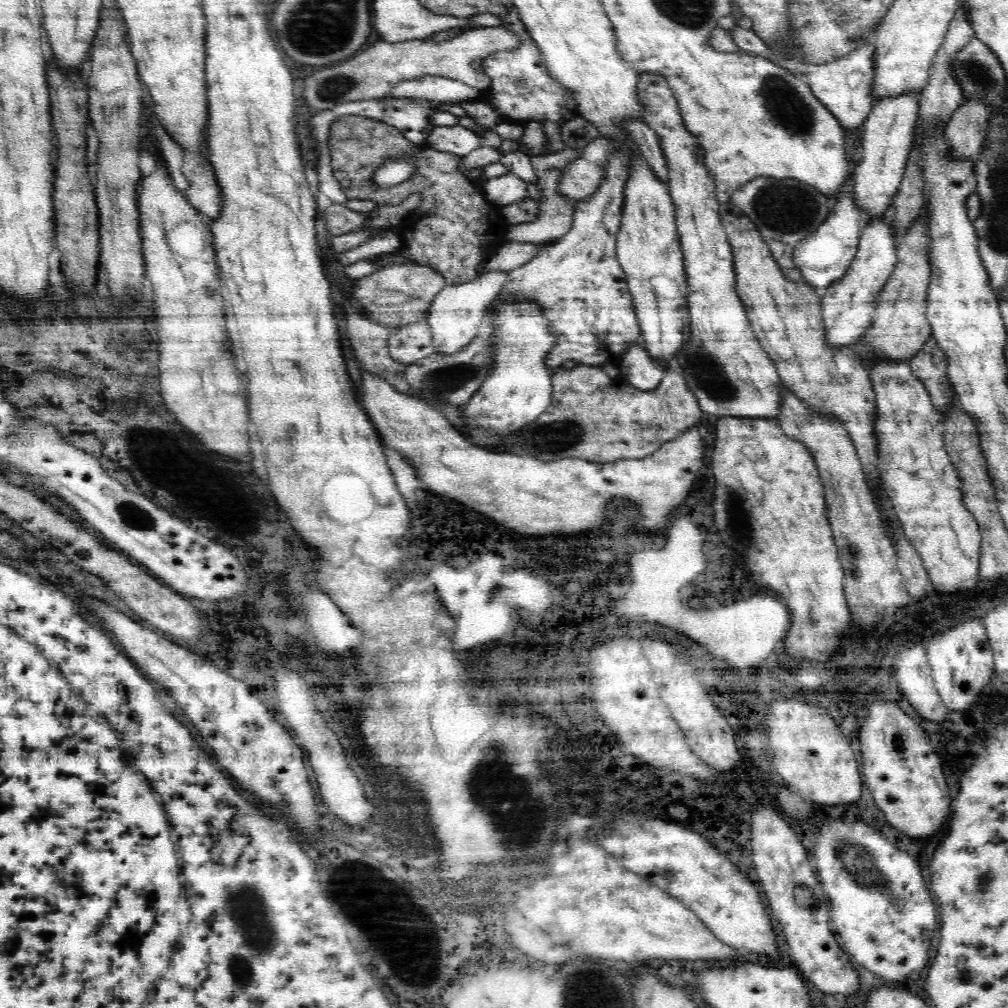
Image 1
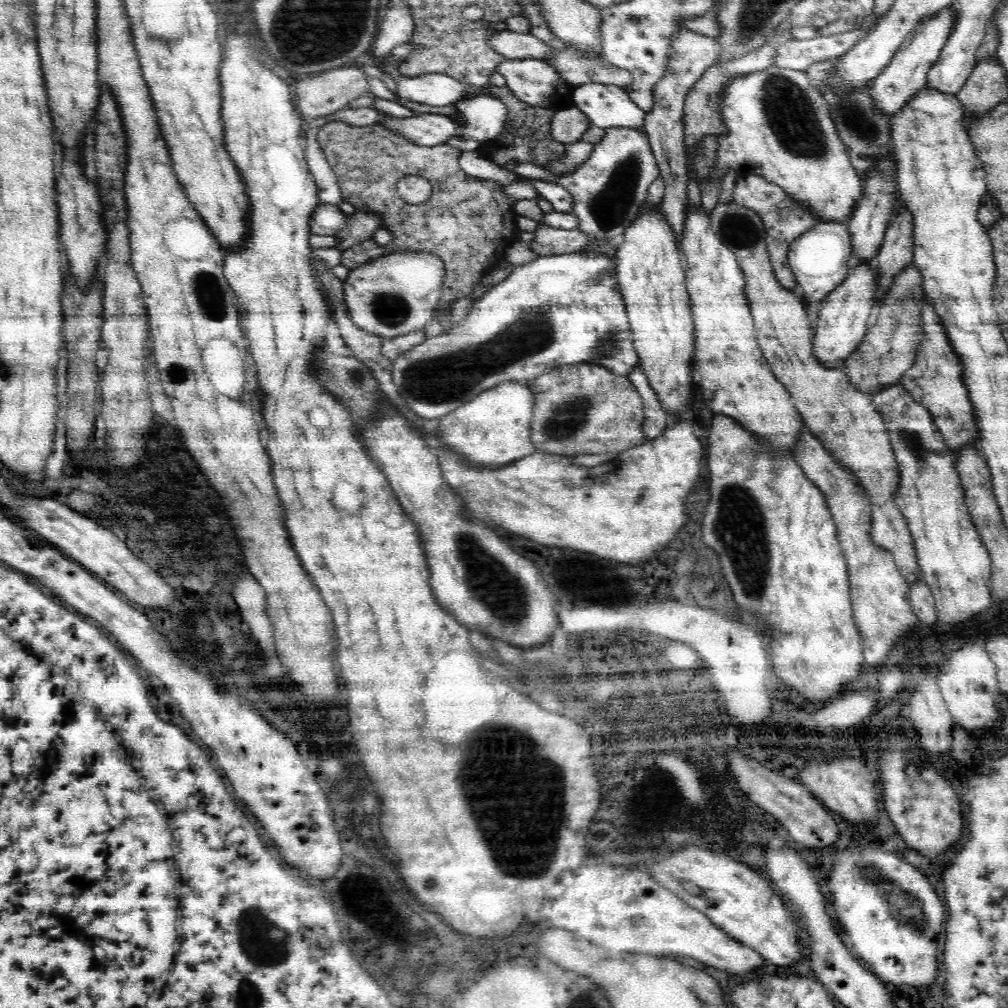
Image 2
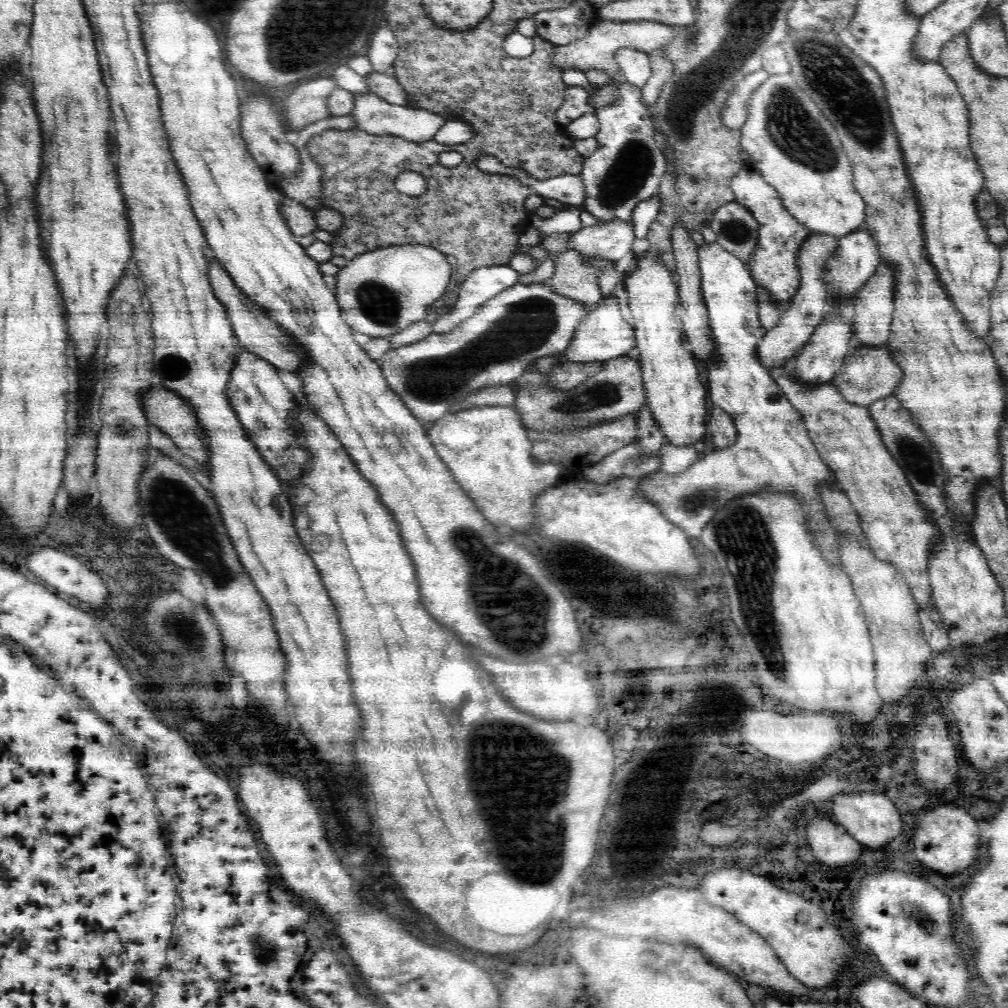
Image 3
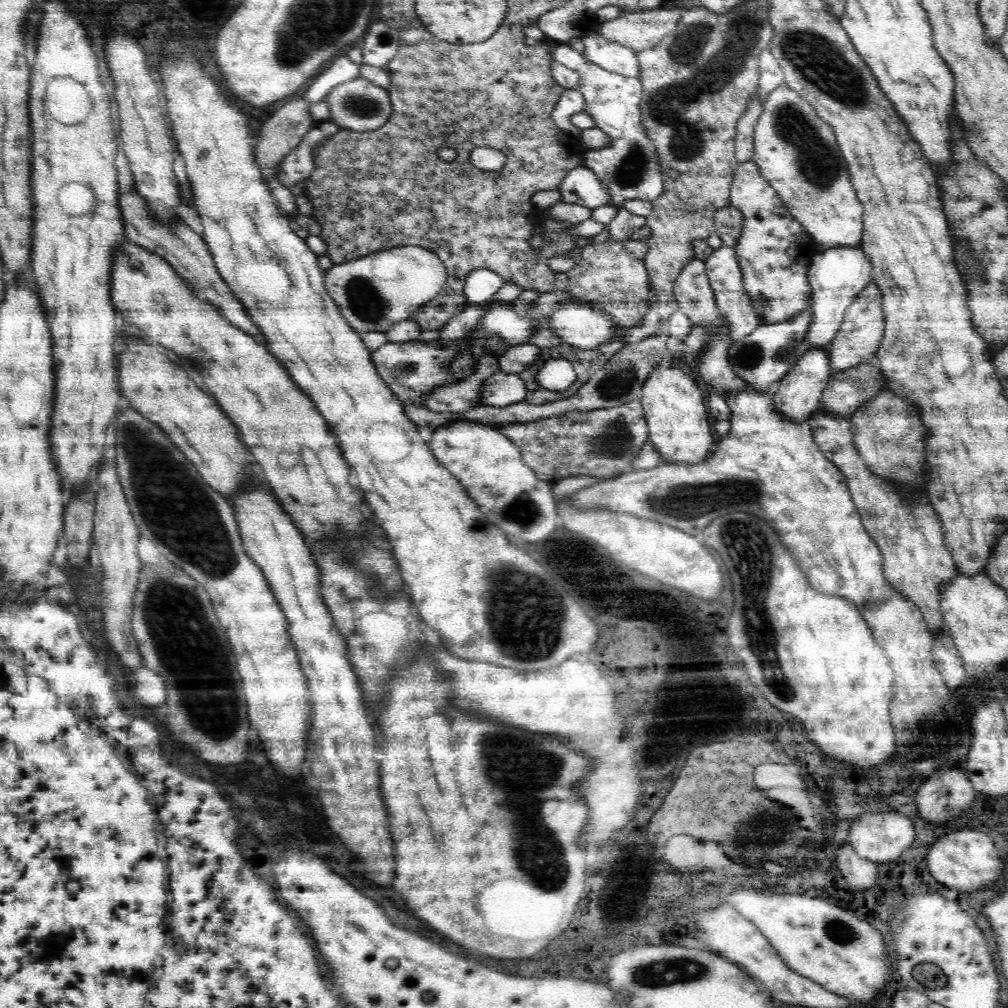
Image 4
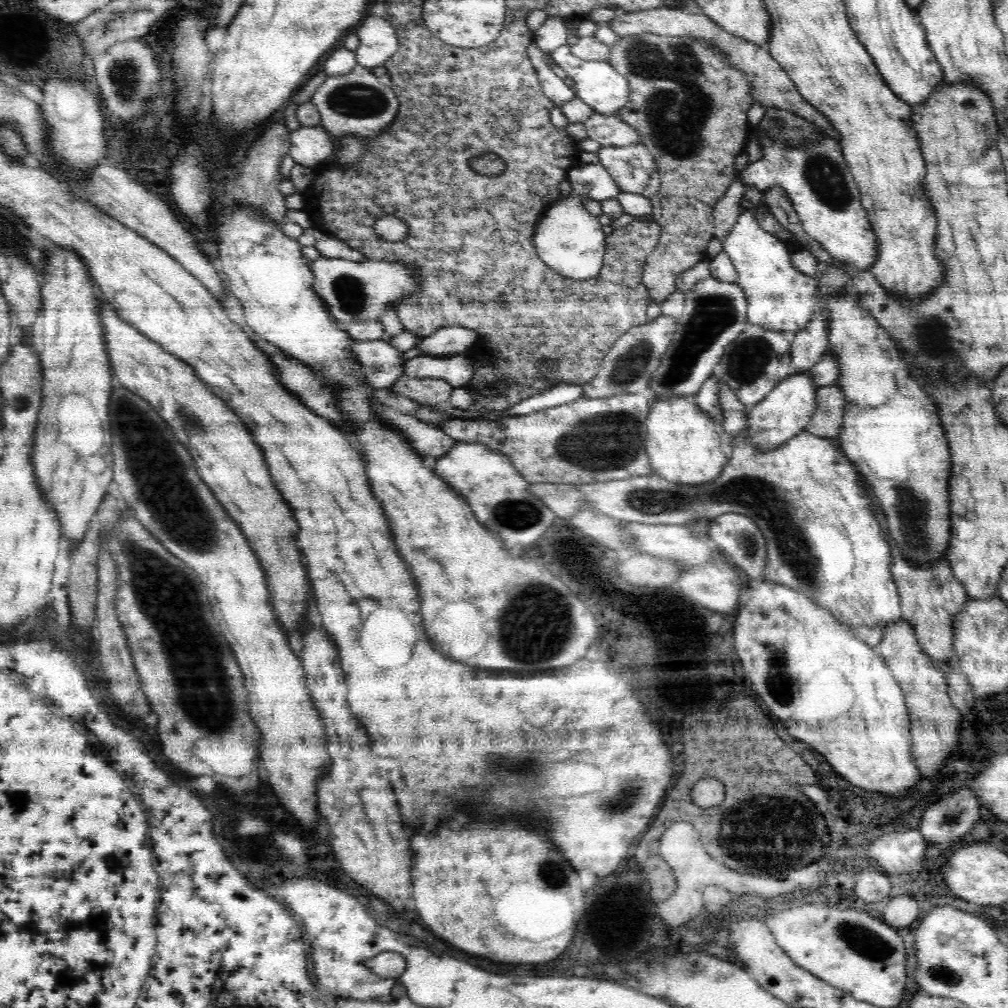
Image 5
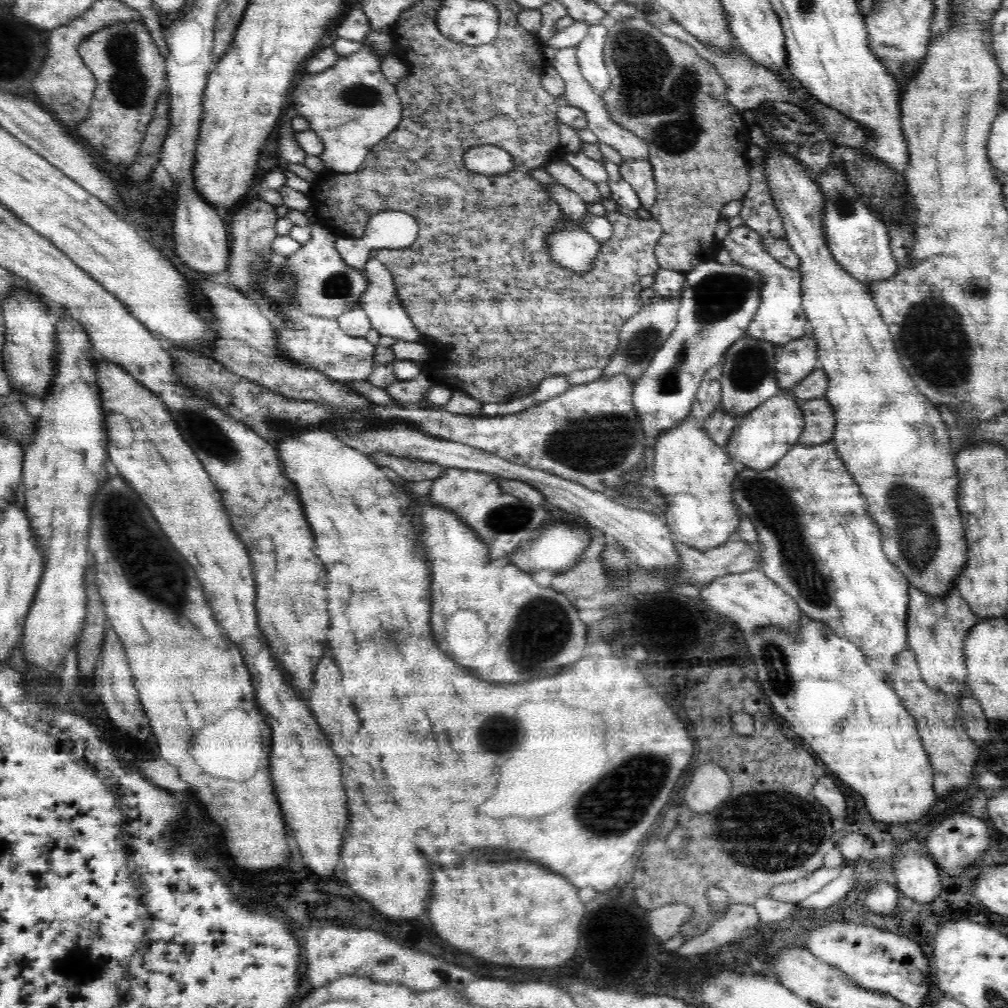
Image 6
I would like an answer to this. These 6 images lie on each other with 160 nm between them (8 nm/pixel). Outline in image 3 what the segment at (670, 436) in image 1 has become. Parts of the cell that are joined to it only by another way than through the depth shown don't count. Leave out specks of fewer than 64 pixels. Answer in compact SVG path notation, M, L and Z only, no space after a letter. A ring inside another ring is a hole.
M624 355L604 362L601 371L567 391L554 390L546 373L534 370L525 372L516 381L514 409L520 413L528 430L546 433L574 433L617 420L618 416L639 410L646 397L641 364Z

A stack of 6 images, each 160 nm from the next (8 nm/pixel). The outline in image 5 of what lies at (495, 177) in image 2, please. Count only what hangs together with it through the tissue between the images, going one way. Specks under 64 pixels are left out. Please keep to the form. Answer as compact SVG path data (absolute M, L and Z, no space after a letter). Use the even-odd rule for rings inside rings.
M577 161L567 172L566 180L571 186L571 194L580 199L602 202L609 198L617 198L621 192L606 167L598 163Z

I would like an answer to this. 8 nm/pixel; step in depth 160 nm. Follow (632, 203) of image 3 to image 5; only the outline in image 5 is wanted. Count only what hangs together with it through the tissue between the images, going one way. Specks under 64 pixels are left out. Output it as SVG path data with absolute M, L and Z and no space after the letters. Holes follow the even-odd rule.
M562 44L551 52L553 62L558 64L566 72L572 88L584 104L587 104L593 112L598 114L616 114L626 106L628 98L631 96L631 87L626 77L622 77L610 62L603 60L602 56L596 59L579 59L575 57L568 44ZM643 143L598 150L598 164L606 167L621 191L650 198L659 192L660 175L654 157Z

